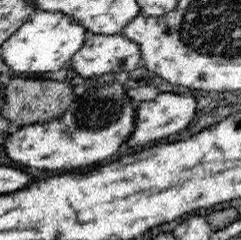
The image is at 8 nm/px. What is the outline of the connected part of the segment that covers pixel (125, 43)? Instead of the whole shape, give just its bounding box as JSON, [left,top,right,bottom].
[71,33,141,80]

